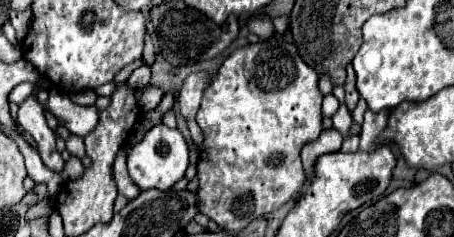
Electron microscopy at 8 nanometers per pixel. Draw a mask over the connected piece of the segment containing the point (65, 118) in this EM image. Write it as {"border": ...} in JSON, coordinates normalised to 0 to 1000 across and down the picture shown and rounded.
{"border":[[[132,371],[110,380],[101,447],[128,447],[128,473],[137,473],[137,532],[154,540],[154,565],[167,574],[189,574],[216,515],[216,464],[207,447],[163,439]]]}

